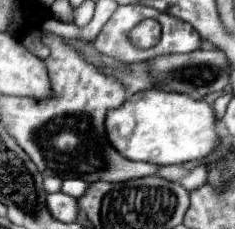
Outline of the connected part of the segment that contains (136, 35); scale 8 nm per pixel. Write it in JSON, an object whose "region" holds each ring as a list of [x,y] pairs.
{"region":[[[146,19],[142,21],[132,33],[132,43],[138,45],[138,47],[152,47],[156,41],[158,41],[158,35],[160,35],[160,27],[154,19]]]}

